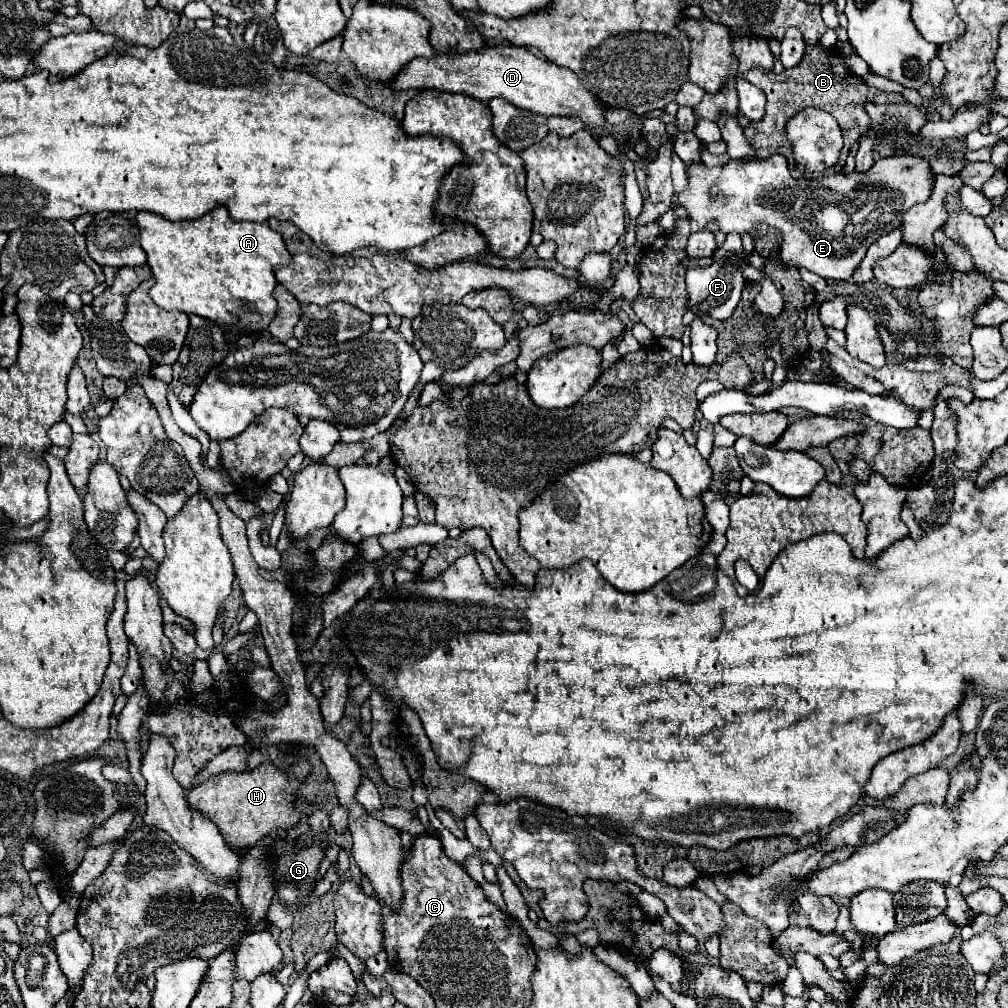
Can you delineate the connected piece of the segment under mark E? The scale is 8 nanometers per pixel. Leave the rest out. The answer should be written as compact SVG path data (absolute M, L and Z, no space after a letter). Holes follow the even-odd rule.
M781 154L767 160L729 160L715 168L699 162L691 164L687 172L689 186L679 196L679 206L689 210L689 218L697 220L699 228L705 228L709 220L717 218L725 234L755 234L755 226L765 222L781 230L781 260L787 266L807 268L825 280L849 280L869 244L883 236L883 232L899 228L899 214L927 200L933 188L929 164L917 156L891 156L877 160L863 174L837 172L823 178L793 178ZM713 184L719 186L717 198L709 194Z

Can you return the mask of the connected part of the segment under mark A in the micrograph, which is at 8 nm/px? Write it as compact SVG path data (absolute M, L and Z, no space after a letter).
M217 206L197 220L171 222L155 212L137 212L135 218L139 226L139 244L147 254L147 266L155 278L149 296L159 308L197 314L217 324L243 324L253 332L255 328L267 328L275 314L275 300L271 292L277 280L273 266L291 262L291 254L275 230L271 230L265 222L235 222L225 206Z

